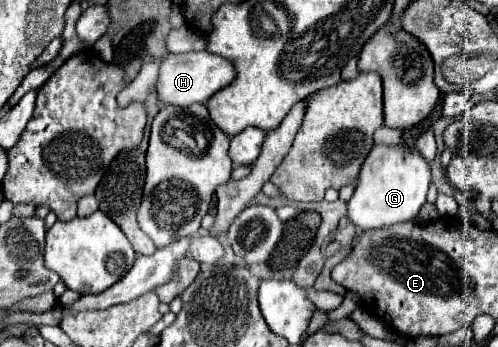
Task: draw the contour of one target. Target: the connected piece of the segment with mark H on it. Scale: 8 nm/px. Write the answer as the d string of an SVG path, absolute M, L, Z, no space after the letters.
M188 52L188 54L166 54L160 62L160 74L158 74L158 100L162 104L174 104L174 106L190 106L194 102L206 102L214 92L222 90L226 84L230 84L236 78L236 70L232 62L226 58L214 56L210 52Z

